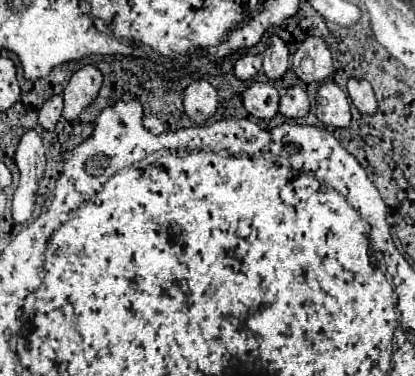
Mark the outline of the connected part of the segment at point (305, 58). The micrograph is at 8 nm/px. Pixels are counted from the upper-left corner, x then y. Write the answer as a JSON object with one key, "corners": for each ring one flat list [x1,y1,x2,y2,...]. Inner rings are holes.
{"corners":[[322,38,304,40,292,56,292,70,302,82,324,82,332,76,332,54]]}

